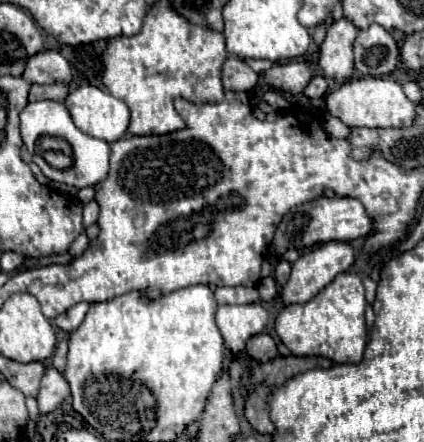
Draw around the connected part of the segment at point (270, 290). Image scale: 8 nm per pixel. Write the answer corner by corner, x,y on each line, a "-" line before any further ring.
272,277
262,278
257,286
262,301
271,301
278,297
278,289

